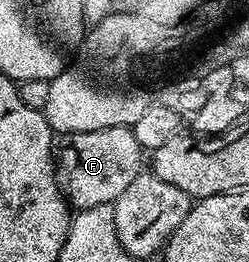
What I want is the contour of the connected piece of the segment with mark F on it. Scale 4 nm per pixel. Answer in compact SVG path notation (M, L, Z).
M128 126L74 132L67 140L68 145L58 152L58 179L65 200L76 210L112 204L146 164L145 149L138 146L138 138Z

